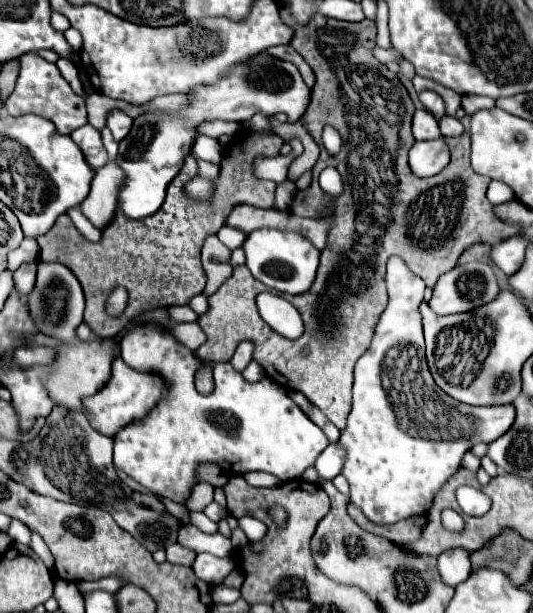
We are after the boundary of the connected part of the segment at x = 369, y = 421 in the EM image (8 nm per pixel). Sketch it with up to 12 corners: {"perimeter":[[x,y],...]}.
{"perimeter":[[424,281],[390,303],[356,363],[340,443],[378,525],[426,515],[514,405],[472,407],[428,371]]}

